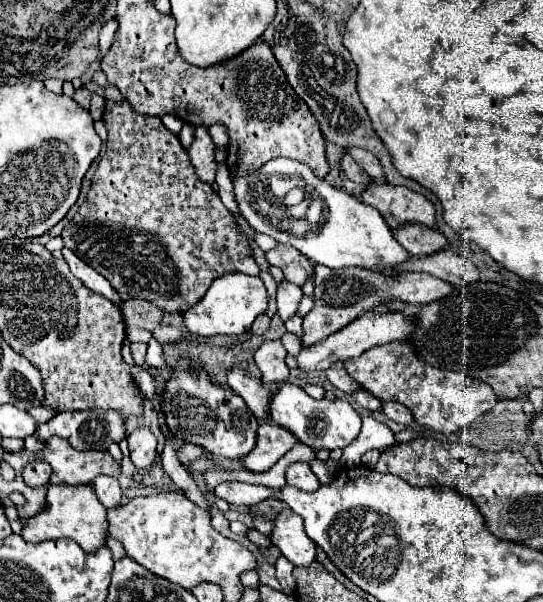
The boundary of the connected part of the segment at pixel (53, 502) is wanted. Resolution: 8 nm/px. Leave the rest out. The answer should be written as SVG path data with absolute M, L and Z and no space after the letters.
M52 484L46 494L46 506L42 512L36 516L28 518L22 526L20 536L26 542L38 544L44 540L58 540L58 538L70 538L74 540L84 552L94 552L100 546L106 544L108 534L104 534L104 518L106 518L106 508L100 506L92 486L56 486Z

